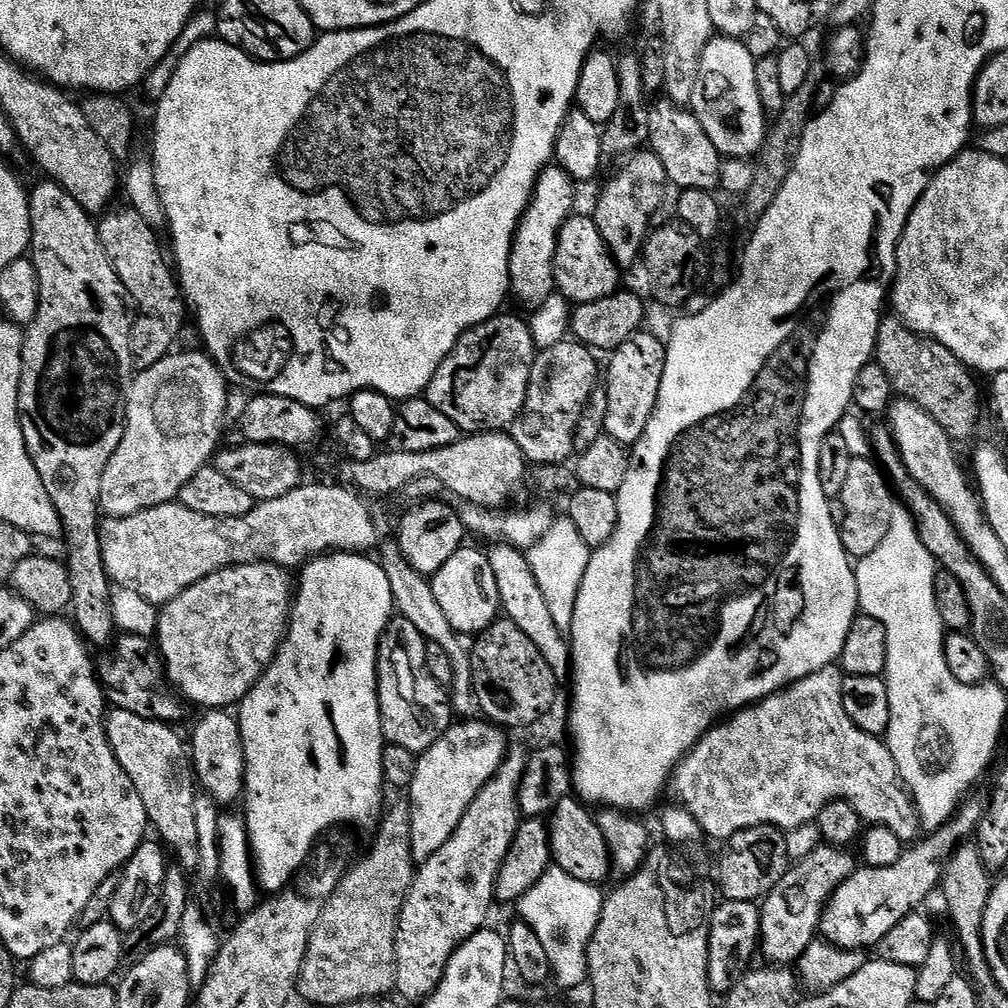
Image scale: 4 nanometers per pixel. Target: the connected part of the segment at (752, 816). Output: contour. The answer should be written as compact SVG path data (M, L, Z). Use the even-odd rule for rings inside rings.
M836 666L818 670L806 677L805 680L799 680L799 682L784 688L781 692L775 692L773 696L767 696L759 704L750 704L747 708L741 708L740 711L731 713L727 718L721 719L693 746L691 752L676 765L674 788L675 784L676 792L680 795L678 797L679 803L687 808L690 814L694 814L701 833L705 837L713 836L714 839L720 840L719 842L726 842L732 835L738 834L739 831L746 830L748 827L758 827L760 824L770 824L776 828L791 830L803 824L813 823L816 815L831 800L842 799L850 806L854 806L854 810L858 810L861 821L865 825L894 830L894 834L898 834L898 838L905 842L915 842L921 839L922 836L920 813L907 787L900 779L896 759L890 754L887 743L879 736L866 734L866 730L858 730L858 726L854 726L854 722L850 722L850 714L846 714L846 706L842 706L842 672Z

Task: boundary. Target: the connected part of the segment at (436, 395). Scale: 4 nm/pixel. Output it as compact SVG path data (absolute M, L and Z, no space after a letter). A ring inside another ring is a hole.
M494 315L486 322L469 328L428 383L426 398L432 403L434 410L442 410L442 414L446 414L450 422L459 426L461 433L499 432L507 429L518 418L526 402L530 374L538 355L535 339L532 337L532 325L520 316L504 315Z

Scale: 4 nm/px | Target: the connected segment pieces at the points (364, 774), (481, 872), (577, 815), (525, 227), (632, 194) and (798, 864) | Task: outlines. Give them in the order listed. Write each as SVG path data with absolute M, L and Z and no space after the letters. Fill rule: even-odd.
M339 551L329 552L309 560L299 569L298 575L300 580L298 576L298 587L295 589L295 600L290 609L288 630L284 633L280 650L272 660L272 665L261 674L256 685L244 695L244 699L238 705L238 721L245 752L242 815L244 823L248 826L248 844L252 848L256 878L259 887L263 891L265 888L265 893L268 894L281 892L297 879L298 873L307 865L308 857L311 856L313 848L325 832L337 826L348 826L344 824L353 824L356 828L375 829L386 804L386 799L384 800L386 781L382 770L386 741L382 730L382 714L376 685L376 655L380 649L384 628L394 615L390 578L386 578L386 570L371 555Z
M513 743L504 756L502 766L486 786L470 802L466 814L462 814L462 822L458 822L458 830L450 834L446 846L438 850L429 860L419 865L414 882L408 891L406 902L402 906L400 926L396 929L396 986L395 991L405 1001L423 1002L442 982L442 974L458 946L466 942L475 932L481 931L488 920L488 911L496 900L496 879L498 870L506 858L506 850L510 850L510 842L514 842L514 834L522 819L520 810L520 783L528 765L529 753L524 752L520 744Z
M572 794L562 798L562 802L558 802L556 808L552 809L547 826L552 863L555 867L566 870L566 874L578 878L578 882L590 882L597 886L603 885L607 876L613 875L612 855L606 838L598 826L593 809L583 800Z
M551 164L540 172L532 192L531 202L524 211L512 240L510 262L508 263L509 289L514 296L537 308L547 296L555 291L553 282L553 256L557 246L557 234L573 213L574 182L559 167Z
M651 150L633 152L620 166L600 188L594 219L598 234L602 234L602 242L606 242L608 253L612 255L616 267L627 270L635 260L637 263L641 259L648 233L654 227L652 219L655 218L656 211L663 206L670 185L662 161L658 159L658 154Z
M821 846L806 854L806 858L795 861L781 881L763 897L760 904L760 935L762 956L776 966L790 966L818 938L820 919L828 899L846 878L856 871L858 860L844 846Z

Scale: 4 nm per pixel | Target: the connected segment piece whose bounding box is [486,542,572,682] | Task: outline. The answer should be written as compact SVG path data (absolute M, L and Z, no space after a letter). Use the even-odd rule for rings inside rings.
M503 542L493 543L489 548L492 549L487 549L486 555L494 570L494 578L498 581L503 615L514 622L514 626L518 626L518 630L522 630L522 634L526 634L526 638L534 642L534 646L538 646L538 651L542 653L542 658L546 658L550 670L554 670L557 681L567 681L572 671L572 645L565 629L557 626L550 615L550 606L542 594L542 586L538 586L538 578L534 578L534 570L530 570L527 555L513 544Z

